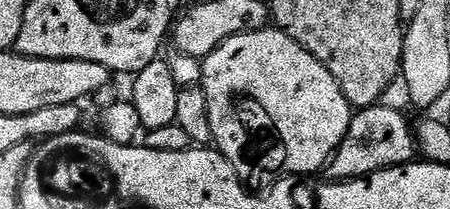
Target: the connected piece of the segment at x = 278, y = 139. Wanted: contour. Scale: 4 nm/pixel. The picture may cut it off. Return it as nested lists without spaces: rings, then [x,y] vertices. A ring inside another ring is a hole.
[[[276,28],[252,30],[246,34],[231,36],[231,40],[227,40],[222,46],[215,48],[215,52],[211,52],[203,59],[200,87],[207,96],[207,112],[211,120],[211,132],[216,149],[220,150],[221,155],[233,165],[237,177],[249,188],[257,188],[253,186],[259,185],[260,182],[276,183],[282,175],[313,176],[316,175],[313,174],[316,170],[324,171],[329,159],[332,158],[339,148],[339,144],[347,136],[347,128],[355,113],[354,107],[350,106],[347,100],[347,96],[343,96],[335,76],[331,76],[331,72],[327,72],[327,68],[323,68],[323,64],[319,64],[319,60],[315,60],[315,56],[311,56],[311,52],[307,52],[299,43],[291,40],[291,36],[287,36],[282,30]]]

